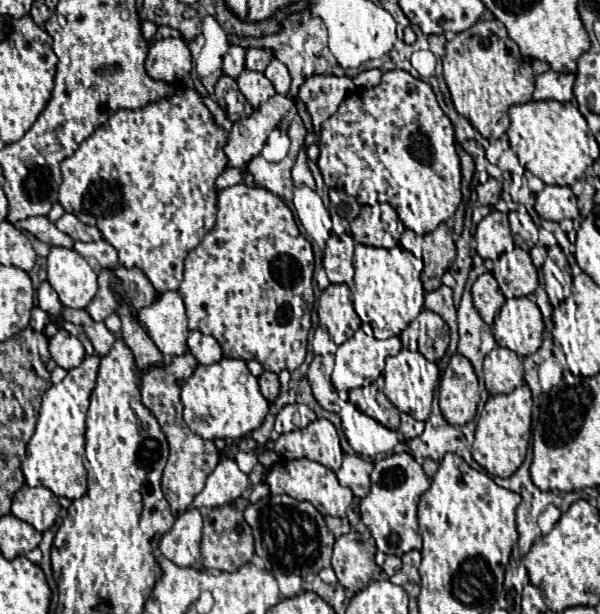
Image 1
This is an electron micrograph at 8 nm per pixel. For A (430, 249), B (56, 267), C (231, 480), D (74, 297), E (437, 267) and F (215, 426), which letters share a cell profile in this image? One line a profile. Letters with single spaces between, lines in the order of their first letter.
A E
B D
C
F

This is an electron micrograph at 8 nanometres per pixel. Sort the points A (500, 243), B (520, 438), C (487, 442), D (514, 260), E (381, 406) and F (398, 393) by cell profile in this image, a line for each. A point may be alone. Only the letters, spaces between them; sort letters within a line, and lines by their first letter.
A
B C
D
E
F

